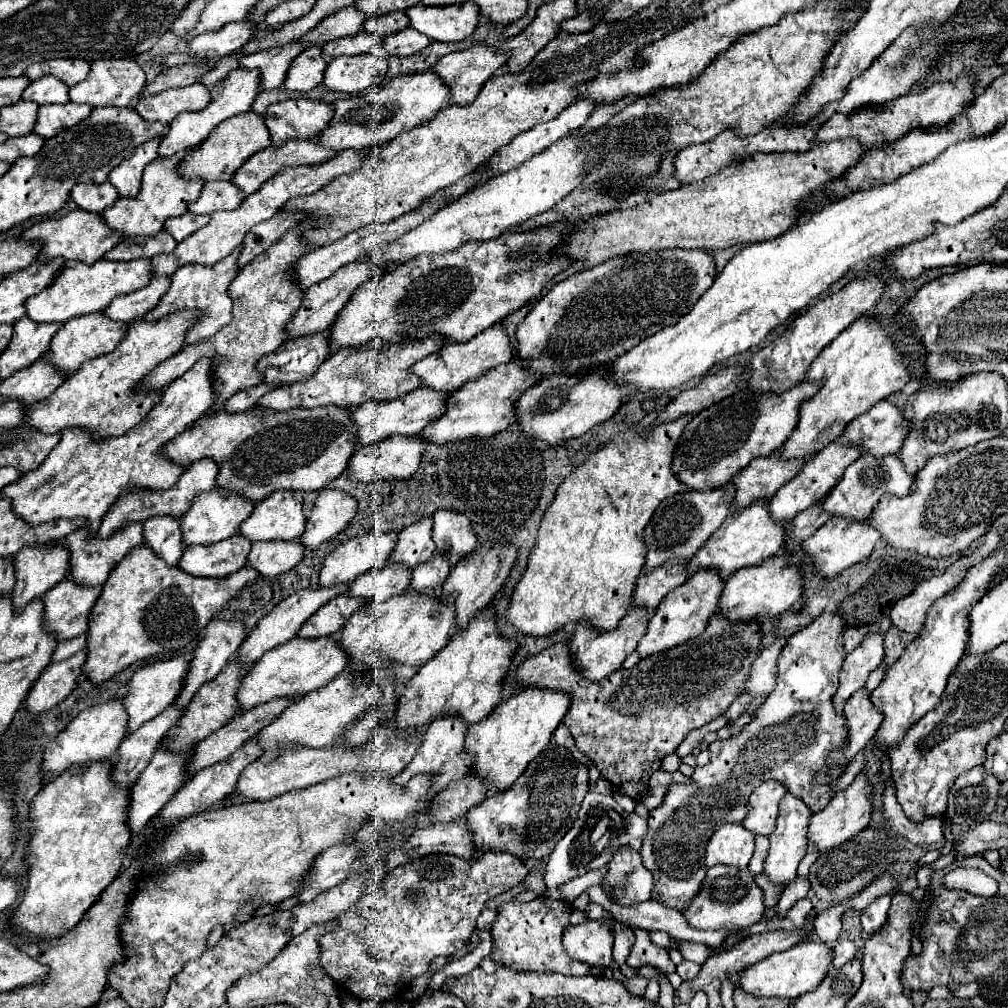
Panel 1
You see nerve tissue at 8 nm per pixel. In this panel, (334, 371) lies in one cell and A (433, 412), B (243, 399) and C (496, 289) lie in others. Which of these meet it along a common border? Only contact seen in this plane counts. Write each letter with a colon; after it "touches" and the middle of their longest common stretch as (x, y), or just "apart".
A: touches (386, 400)
B: touches (263, 395)
C: touches (391, 342)

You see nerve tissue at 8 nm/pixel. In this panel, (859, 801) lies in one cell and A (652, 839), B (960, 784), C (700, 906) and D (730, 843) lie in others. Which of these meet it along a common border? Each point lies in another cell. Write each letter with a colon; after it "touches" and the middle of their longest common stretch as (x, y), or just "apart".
A: touches (824, 806)
B: apart
C: apart
D: apart

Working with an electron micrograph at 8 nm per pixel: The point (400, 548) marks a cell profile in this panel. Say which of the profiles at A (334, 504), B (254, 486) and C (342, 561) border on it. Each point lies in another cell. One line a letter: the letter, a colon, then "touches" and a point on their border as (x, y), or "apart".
A: apart
B: apart
C: touches (393, 547)

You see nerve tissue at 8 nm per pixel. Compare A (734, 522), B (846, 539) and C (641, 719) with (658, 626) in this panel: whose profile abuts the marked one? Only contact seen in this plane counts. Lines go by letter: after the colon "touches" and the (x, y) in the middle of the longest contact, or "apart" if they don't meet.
A: touches (707, 569)
B: apart
C: touches (682, 642)

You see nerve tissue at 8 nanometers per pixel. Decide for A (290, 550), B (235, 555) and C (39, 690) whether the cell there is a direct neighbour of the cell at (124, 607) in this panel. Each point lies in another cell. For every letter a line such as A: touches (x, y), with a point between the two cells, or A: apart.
A: touches (253, 568)
B: touches (209, 577)
C: touches (83, 663)

